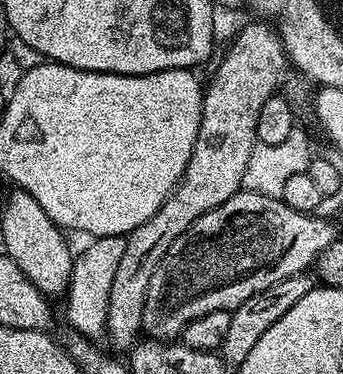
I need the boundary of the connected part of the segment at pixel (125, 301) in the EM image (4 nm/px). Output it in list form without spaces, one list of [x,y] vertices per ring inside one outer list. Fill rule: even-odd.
[[[255,19],[249,25],[244,25],[240,29],[240,34],[236,37],[236,42],[228,49],[228,54],[224,57],[224,62],[216,69],[216,74],[212,77],[212,82],[207,82],[204,89],[204,102],[202,103],[202,119],[198,127],[198,139],[194,139],[194,151],[190,155],[190,163],[186,163],[186,171],[182,175],[182,179],[176,184],[176,190],[166,199],[166,203],[162,203],[162,207],[158,207],[158,211],[154,215],[150,215],[150,219],[146,219],[146,223],[142,223],[134,232],[127,234],[126,237],[126,251],[122,251],[122,255],[118,259],[118,271],[114,271],[114,283],[110,285],[110,299],[108,300],[108,324],[106,326],[106,338],[116,349],[124,349],[123,351],[131,350],[132,346],[136,344],[138,338],[142,333],[142,311],[146,307],[146,291],[150,287],[150,277],[154,275],[154,271],[158,267],[158,263],[163,257],[168,254],[170,247],[174,242],[180,238],[192,226],[192,224],[202,215],[206,215],[206,211],[214,211],[214,207],[222,207],[222,203],[226,203],[226,199],[230,199],[236,193],[241,192],[241,185],[243,183],[243,176],[246,172],[246,165],[250,160],[250,153],[252,148],[257,145],[256,128],[258,127],[258,111],[262,111],[262,103],[266,103],[266,99],[277,96],[280,84],[284,81],[284,76],[290,70],[290,62],[288,55],[284,49],[284,43],[280,39],[279,32],[267,20]]]

